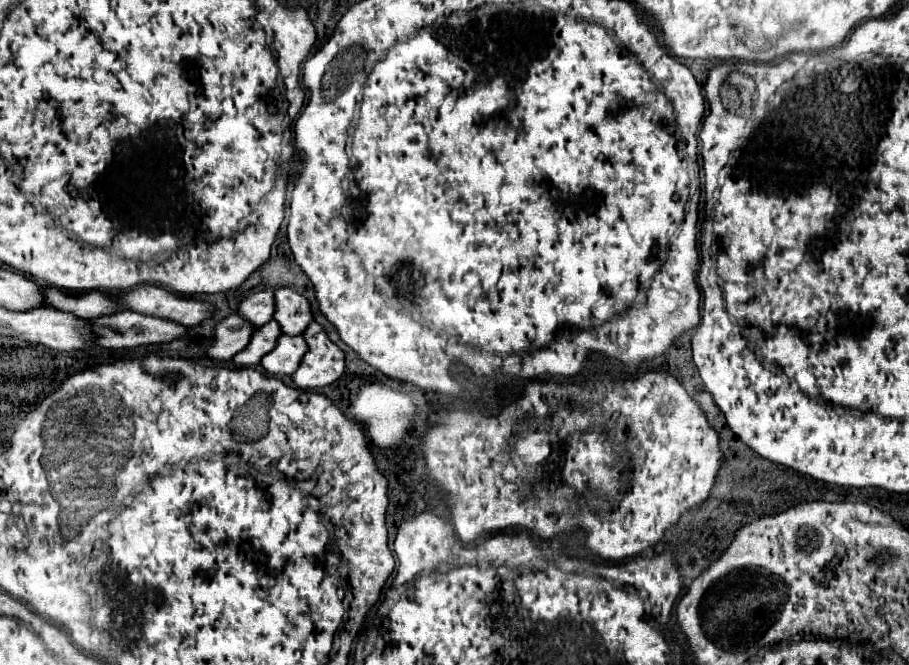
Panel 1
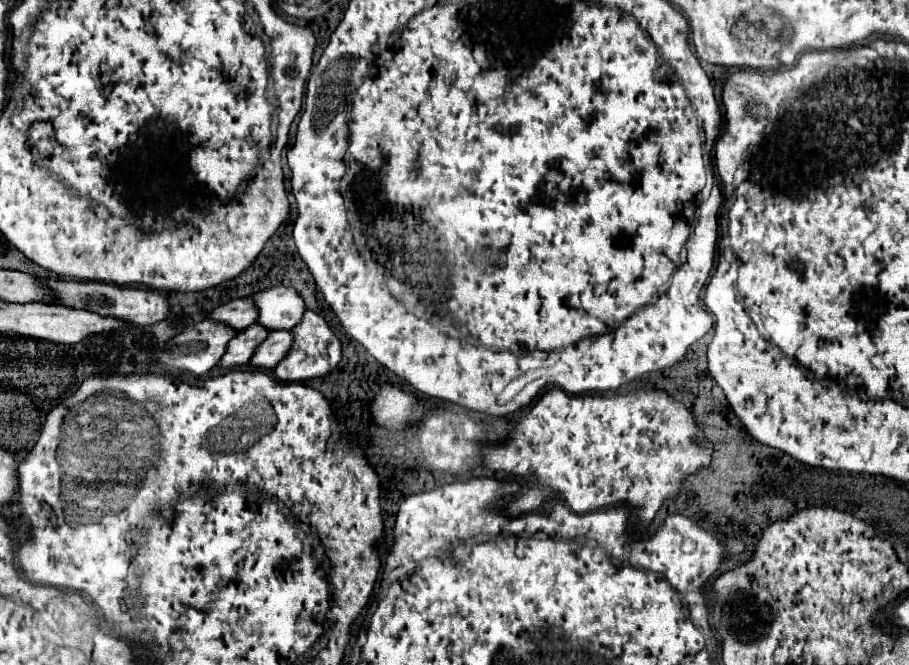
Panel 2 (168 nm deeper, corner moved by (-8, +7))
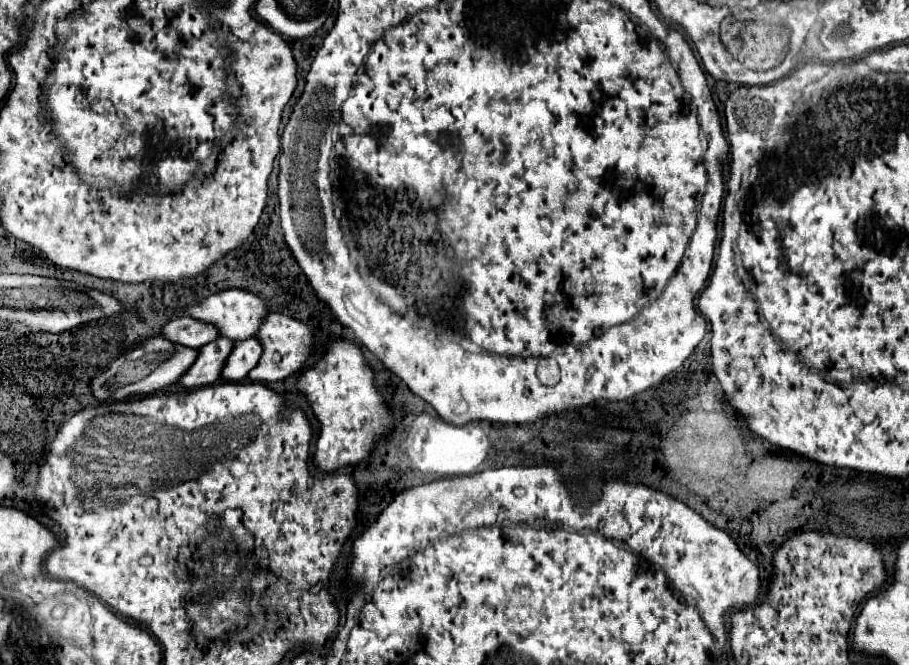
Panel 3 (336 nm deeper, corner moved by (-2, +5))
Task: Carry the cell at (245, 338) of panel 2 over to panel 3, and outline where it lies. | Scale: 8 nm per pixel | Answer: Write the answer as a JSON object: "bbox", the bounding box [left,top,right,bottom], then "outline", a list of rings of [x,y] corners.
{"bbox":[180,337,234,389],"outline":[[[218,337],[216,341],[200,347],[196,363],[188,369],[188,375],[180,379],[180,385],[188,389],[196,389],[196,387],[212,385],[220,381],[220,371],[224,369],[226,359],[232,353],[232,347],[234,347],[234,341],[226,337]]]}

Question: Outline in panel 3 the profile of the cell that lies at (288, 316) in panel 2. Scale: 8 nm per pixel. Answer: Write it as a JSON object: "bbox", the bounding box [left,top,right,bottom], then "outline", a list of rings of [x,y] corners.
{"bbox":[182,289,268,341],"outline":[[[228,289],[228,291],[220,291],[216,295],[210,295],[208,299],[204,299],[202,303],[198,303],[194,307],[186,307],[182,315],[192,315],[192,317],[216,323],[220,327],[222,337],[242,341],[242,339],[250,339],[258,333],[264,317],[268,315],[268,305],[266,305],[264,299],[260,299],[258,295],[254,295],[250,291]]]}

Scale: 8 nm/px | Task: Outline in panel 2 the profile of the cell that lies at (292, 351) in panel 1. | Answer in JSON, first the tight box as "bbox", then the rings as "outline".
{"bbox":[248,331,292,369],"outline":[[[268,331],[266,341],[258,345],[248,365],[252,369],[274,369],[274,365],[278,365],[278,361],[286,357],[290,345],[292,345],[290,331]]]}

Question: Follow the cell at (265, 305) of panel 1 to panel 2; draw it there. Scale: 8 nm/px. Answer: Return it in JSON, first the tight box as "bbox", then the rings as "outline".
{"bbox":[208,297,258,331],"outline":[[[244,297],[244,299],[236,299],[230,303],[218,305],[216,309],[208,313],[208,319],[224,323],[234,331],[242,331],[256,321],[256,315],[258,311],[254,309],[254,303],[248,297]]]}

